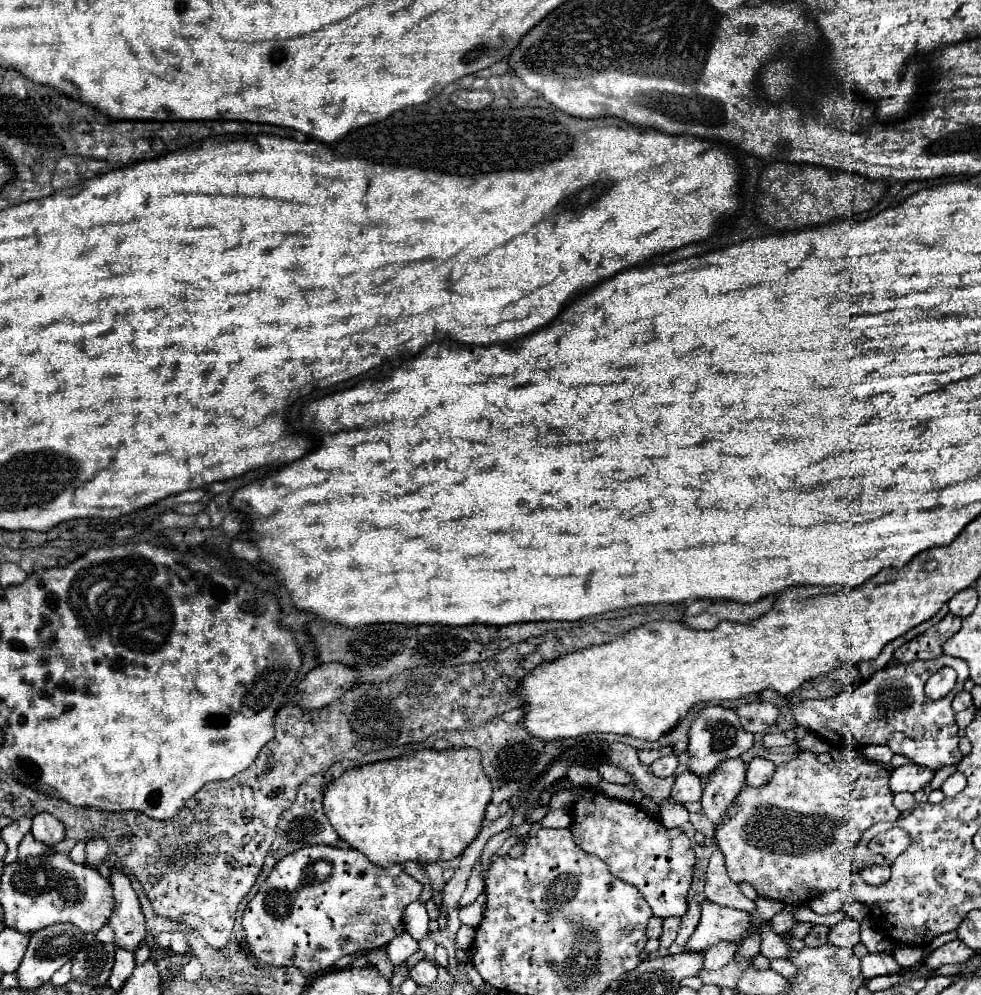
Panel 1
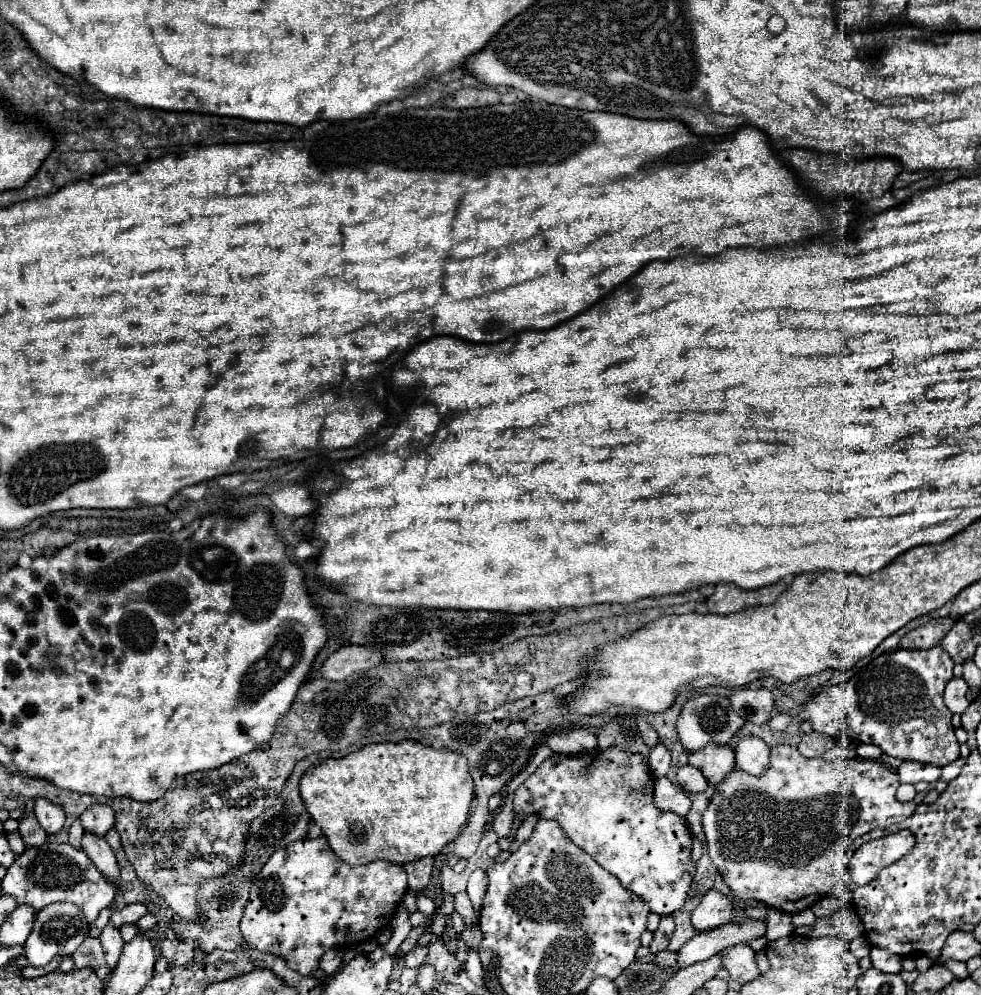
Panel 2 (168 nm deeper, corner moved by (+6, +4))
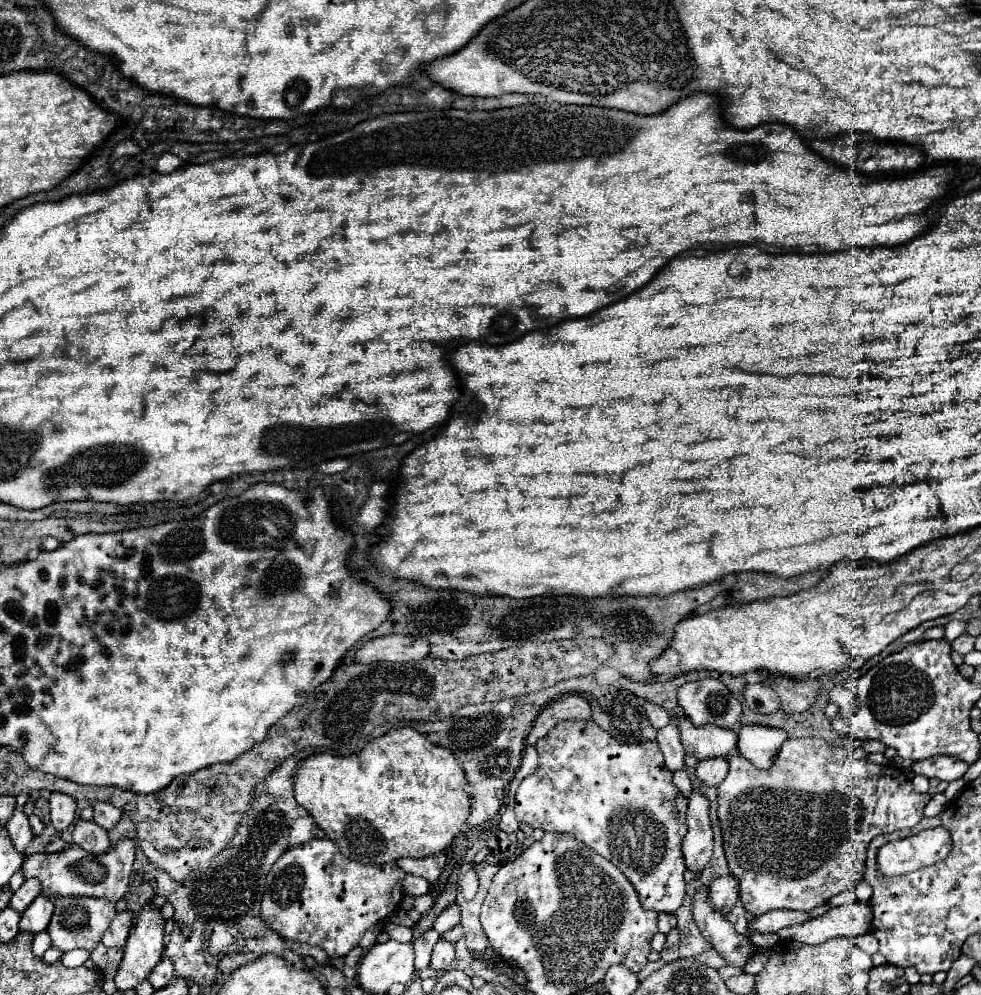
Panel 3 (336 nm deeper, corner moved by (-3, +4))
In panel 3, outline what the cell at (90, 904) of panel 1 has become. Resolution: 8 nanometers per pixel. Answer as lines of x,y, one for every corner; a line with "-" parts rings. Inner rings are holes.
123,839
105,855
93,855
79,845
69,845
59,853
35,853
25,857
21,871
25,879
39,879
41,895
45,897
99,897
111,903
127,893
131,865
135,861
135,841

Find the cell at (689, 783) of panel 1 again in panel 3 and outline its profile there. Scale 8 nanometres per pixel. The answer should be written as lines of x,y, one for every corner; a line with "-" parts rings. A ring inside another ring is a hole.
719,757
715,761
699,761
695,767
695,777
707,787
719,787
721,781
725,779
727,771
729,771
727,761
723,761

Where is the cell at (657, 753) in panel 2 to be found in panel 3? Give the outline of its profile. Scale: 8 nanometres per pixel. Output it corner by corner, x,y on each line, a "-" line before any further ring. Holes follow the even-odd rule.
669,723
667,727
663,727
663,729
657,731
657,743
659,743
659,749
661,749
663,757
665,757
665,767
671,773
683,769
685,751
683,751
679,729
677,729
675,723

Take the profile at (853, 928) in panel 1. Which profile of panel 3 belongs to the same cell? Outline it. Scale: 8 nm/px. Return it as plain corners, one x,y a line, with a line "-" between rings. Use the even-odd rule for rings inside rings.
853,901
841,907
831,907
825,915
809,919
801,925
785,927
779,931
781,939
795,939
801,943
823,943
831,937
857,939
871,929
871,907
869,903

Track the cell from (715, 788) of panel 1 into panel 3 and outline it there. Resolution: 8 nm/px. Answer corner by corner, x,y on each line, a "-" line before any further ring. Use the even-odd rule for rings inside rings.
679,717
677,727
681,731
681,741
685,753
693,755
697,761
713,757
735,757
737,753
737,735
731,729
721,729
717,725
693,727
687,717

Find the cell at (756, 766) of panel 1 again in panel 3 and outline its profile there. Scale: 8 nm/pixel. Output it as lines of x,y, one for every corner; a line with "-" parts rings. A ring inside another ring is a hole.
745,725
739,731
737,749
739,755
751,761
759,769
771,769
775,755
781,743
787,739
787,733
781,729
761,727
761,725

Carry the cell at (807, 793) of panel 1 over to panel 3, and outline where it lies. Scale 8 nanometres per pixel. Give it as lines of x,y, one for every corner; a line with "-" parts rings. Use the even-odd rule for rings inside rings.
809,737
807,739
787,739
779,749
773,767
767,769
767,771
757,769
755,765
751,765
747,759
743,759
739,755
731,757
729,759
729,773
727,773
725,781
717,787
717,791
719,791
717,817
719,817
719,823
721,823
721,831
723,831
725,857
727,857
731,875
737,877
737,881
739,881
739,887
741,887
739,899
741,899
745,911
749,911
753,915
763,915
763,913
773,911
773,909
811,911
813,907
827,903
837,893
845,891
845,889
853,889
863,879
863,861
865,861
865,849
867,849
869,841
879,833
891,833
891,831
901,831
901,829
915,827
925,817
923,809
925,809
927,801
931,799
929,793
923,793
923,795
915,793
913,787
911,787
909,777
903,771
899,771
891,765
875,765
875,763
869,763
865,759
853,761
847,755
847,749
831,749
825,741
809,739

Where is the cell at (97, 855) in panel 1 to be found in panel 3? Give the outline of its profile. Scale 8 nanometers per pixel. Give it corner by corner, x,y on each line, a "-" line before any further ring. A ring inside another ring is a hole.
95,803
93,811
95,811
95,815
93,815
95,823
101,825
103,829
107,829
107,831
113,829
123,815
123,811
119,807
115,807
113,803

